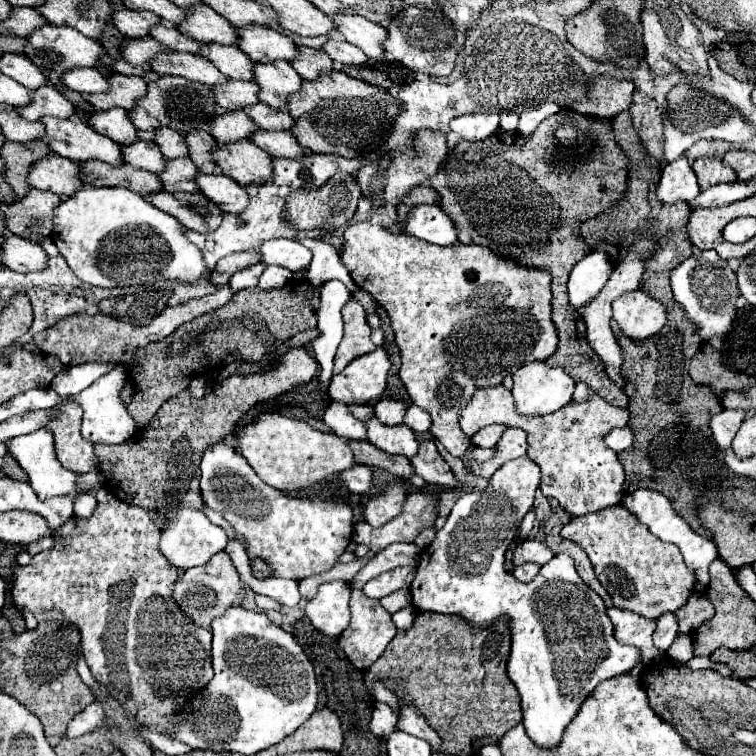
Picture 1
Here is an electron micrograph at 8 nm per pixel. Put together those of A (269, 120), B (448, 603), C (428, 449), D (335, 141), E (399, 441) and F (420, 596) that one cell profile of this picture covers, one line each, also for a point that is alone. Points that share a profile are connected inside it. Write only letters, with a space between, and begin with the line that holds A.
A
B F
C
D
E

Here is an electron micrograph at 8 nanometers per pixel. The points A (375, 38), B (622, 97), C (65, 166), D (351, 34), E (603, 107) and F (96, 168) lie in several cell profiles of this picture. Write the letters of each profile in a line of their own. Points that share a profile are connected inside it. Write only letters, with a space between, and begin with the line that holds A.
A D
B E
C
F

